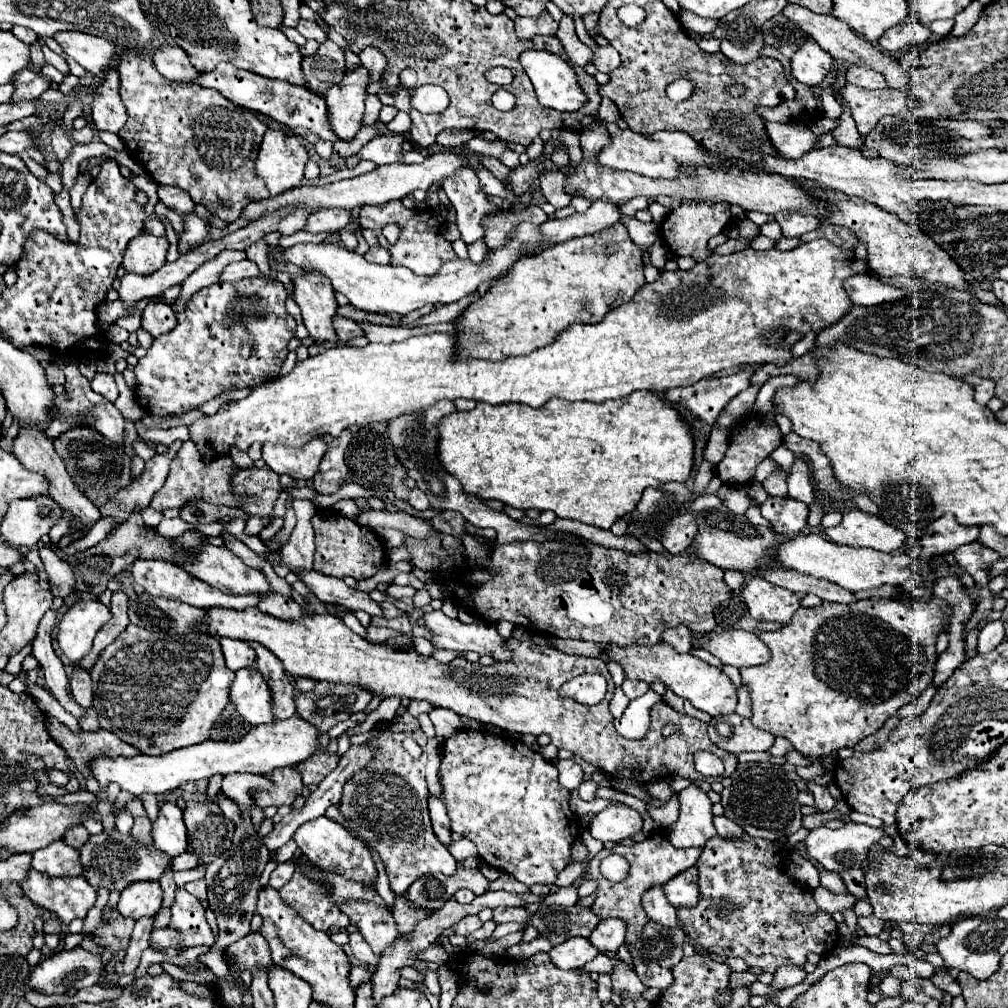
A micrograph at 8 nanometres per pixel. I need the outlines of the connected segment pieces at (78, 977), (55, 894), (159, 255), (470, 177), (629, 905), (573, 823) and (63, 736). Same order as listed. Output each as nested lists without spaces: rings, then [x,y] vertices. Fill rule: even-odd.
[[[81,946],[61,950],[35,966],[27,986],[41,994],[63,994],[69,988],[87,988],[101,976],[101,958],[85,952]]]
[[[29,868],[29,878],[23,880],[19,886],[23,888],[25,896],[33,900],[35,906],[43,906],[65,924],[75,918],[85,918],[87,910],[97,900],[95,890],[83,876],[63,876],[53,880]]]
[[[149,232],[139,234],[129,242],[129,248],[123,256],[123,268],[125,272],[133,274],[153,274],[165,264],[169,242],[167,238],[157,238]]]
[[[461,168],[461,172],[457,172],[457,176],[449,176],[442,181],[441,185],[447,196],[449,196],[453,208],[457,210],[457,226],[459,226],[459,230],[461,230],[461,240],[463,240],[465,244],[471,244],[471,242],[483,238],[485,228],[481,226],[481,218],[483,218],[485,214],[501,212],[501,210],[487,202],[485,192],[479,188],[479,180],[477,180],[475,172],[473,172],[471,168]]]
[[[655,832],[649,838],[645,838],[643,842],[635,842],[631,846],[625,844],[617,844],[613,850],[601,850],[597,856],[593,856],[593,860],[589,862],[589,880],[597,880],[597,900],[591,906],[599,918],[621,918],[627,924],[627,942],[635,942],[637,936],[641,934],[641,928],[647,924],[647,914],[641,906],[641,896],[651,888],[651,886],[663,886],[667,880],[671,880],[673,876],[677,876],[679,872],[695,866],[695,862],[699,860],[703,848],[673,848],[673,844],[669,844],[669,838],[665,832]],[[607,854],[619,854],[629,862],[629,872],[627,878],[623,882],[609,882],[601,872],[599,872],[599,862],[607,856]]]
[[[459,730],[441,744],[439,780],[443,786],[443,802],[451,818],[451,830],[469,838],[479,852],[479,858],[515,876],[525,886],[553,884],[557,874],[571,860],[571,844],[579,838],[581,822],[569,808],[569,790],[561,788],[557,780],[557,768],[553,762],[539,758],[531,748],[525,754],[513,754],[513,744],[521,744],[513,738],[501,738],[481,730]]]
[[[47,718],[47,732],[53,740],[73,758],[83,776],[91,776],[89,762],[95,756],[137,756],[139,750],[125,744],[121,738],[107,730],[97,732],[71,732],[57,718]]]

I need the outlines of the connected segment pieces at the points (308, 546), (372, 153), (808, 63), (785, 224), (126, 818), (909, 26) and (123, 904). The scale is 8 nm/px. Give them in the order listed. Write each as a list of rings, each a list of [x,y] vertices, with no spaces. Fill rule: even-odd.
[[[293,498],[293,508],[297,514],[297,526],[293,528],[289,540],[281,546],[281,562],[285,562],[289,568],[313,568],[313,554],[315,554],[315,542],[313,542],[313,526],[311,516],[315,512],[313,504],[301,504],[301,498]]]
[[[385,134],[385,136],[377,136],[371,142],[367,142],[361,148],[361,158],[363,160],[373,160],[377,166],[383,164],[393,164],[393,162],[403,162],[403,164],[421,163],[424,158],[419,150],[411,150],[405,152],[401,148],[401,142],[405,140],[405,136],[399,134]]]
[[[807,40],[791,58],[791,74],[805,86],[819,86],[831,72],[833,58],[819,48],[815,40]]]
[[[777,212],[775,220],[779,222],[785,238],[799,238],[801,234],[821,226],[821,222],[815,216],[809,216],[803,212]]]
[[[122,810],[115,818],[115,825],[119,832],[129,833],[134,824],[134,819],[127,810]]]
[[[905,18],[901,24],[895,24],[895,28],[889,28],[885,36],[881,36],[879,46],[885,52],[901,52],[909,44],[925,46],[931,38],[931,30],[927,26],[917,24],[913,18]]]
[[[137,882],[121,892],[117,912],[139,920],[143,916],[155,916],[163,902],[163,890],[159,882]]]

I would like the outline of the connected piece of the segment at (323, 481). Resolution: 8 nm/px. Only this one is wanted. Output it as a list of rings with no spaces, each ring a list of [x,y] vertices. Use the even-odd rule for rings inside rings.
[[[349,430],[341,432],[341,436],[337,436],[337,438],[323,436],[329,450],[319,464],[319,472],[313,476],[313,484],[319,494],[333,494],[339,490],[341,482],[345,482],[345,476],[347,476],[345,450],[351,442],[351,436],[353,434]]]

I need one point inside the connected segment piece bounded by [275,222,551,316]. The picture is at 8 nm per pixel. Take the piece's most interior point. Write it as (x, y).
(390, 290)

